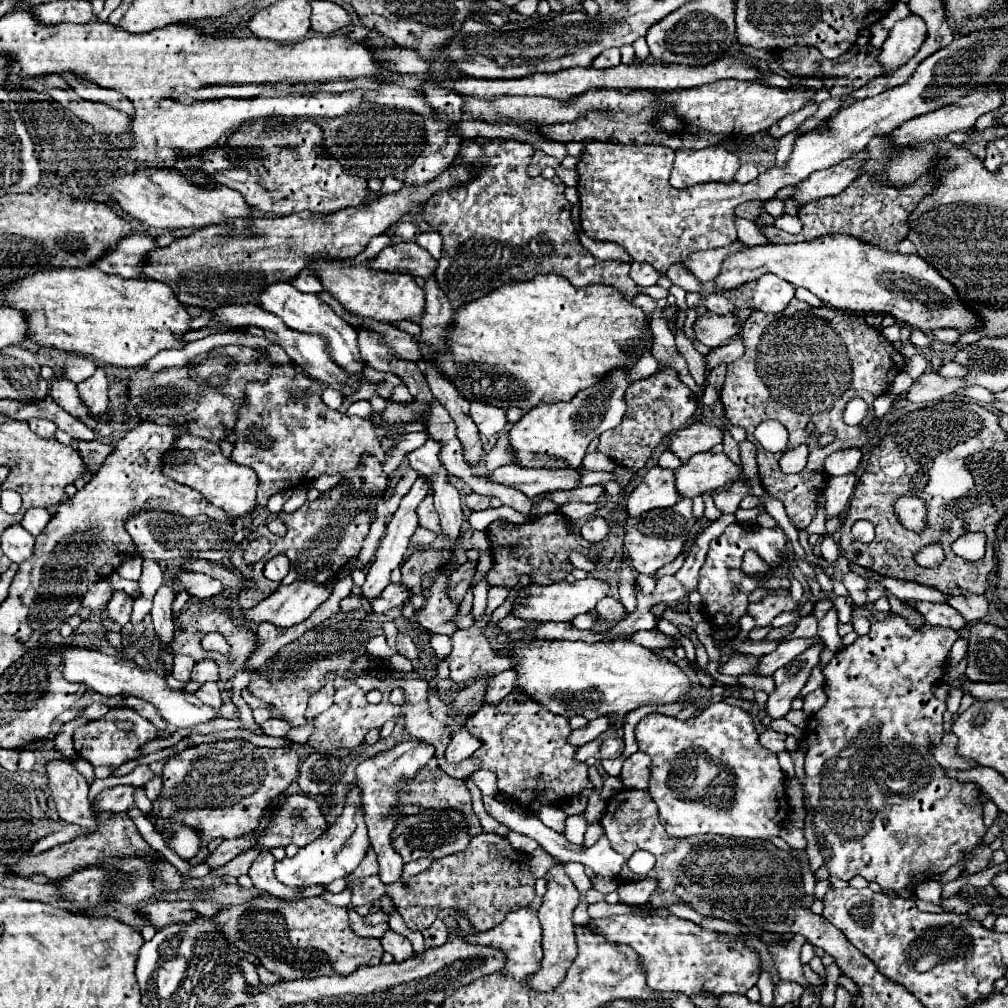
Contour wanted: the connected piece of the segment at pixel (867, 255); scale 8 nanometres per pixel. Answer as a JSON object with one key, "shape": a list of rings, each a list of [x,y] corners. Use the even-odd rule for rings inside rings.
{"shape":[[[825,235],[815,241],[793,245],[769,243],[747,247],[725,259],[721,275],[715,283],[719,289],[733,289],[745,281],[759,279],[763,273],[775,273],[795,287],[809,289],[833,309],[889,313],[911,329],[933,331],[947,327],[963,333],[983,327],[981,315],[967,301],[963,301],[953,283],[923,257],[889,253],[849,235]]]}

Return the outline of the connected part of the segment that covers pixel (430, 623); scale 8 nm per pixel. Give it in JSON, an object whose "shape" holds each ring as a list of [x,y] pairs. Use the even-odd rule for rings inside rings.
{"shape":[[[441,573],[441,575],[437,575],[437,579],[431,587],[431,597],[427,599],[427,609],[423,607],[417,613],[417,621],[431,633],[451,635],[455,631],[455,625],[451,625],[451,617],[457,613],[459,603],[453,603],[447,599],[445,587],[447,587],[447,575]]]}

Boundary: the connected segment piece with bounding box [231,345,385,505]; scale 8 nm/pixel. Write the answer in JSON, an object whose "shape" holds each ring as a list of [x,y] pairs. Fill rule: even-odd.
{"shape":[[[271,345],[267,347],[267,355],[273,363],[271,375],[267,381],[249,381],[245,385],[245,399],[243,405],[237,411],[237,423],[233,433],[237,435],[231,459],[251,467],[257,477],[259,477],[259,491],[257,491],[257,503],[267,505],[267,499],[279,491],[293,489],[299,485],[307,485],[313,479],[317,479],[323,473],[347,473],[353,471],[361,459],[363,453],[377,455],[377,459],[383,463],[385,461],[385,451],[379,445],[379,439],[373,431],[373,423],[357,417],[347,417],[339,411],[329,409],[321,393],[323,389],[315,379],[305,377],[303,373],[297,371],[295,363],[289,359],[289,355],[277,347]]]}

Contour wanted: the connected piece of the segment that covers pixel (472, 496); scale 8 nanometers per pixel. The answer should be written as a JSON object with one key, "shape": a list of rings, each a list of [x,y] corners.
{"shape":[[[469,493],[465,497],[465,503],[471,511],[481,511],[481,509],[487,509],[489,507],[489,497],[485,495],[477,495],[477,493]]]}

